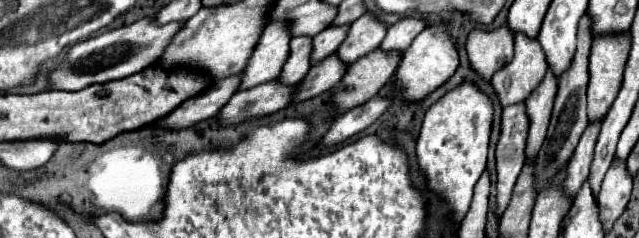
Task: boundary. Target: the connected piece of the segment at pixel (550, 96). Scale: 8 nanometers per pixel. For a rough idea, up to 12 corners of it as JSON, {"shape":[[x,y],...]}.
{"shape":[[548,74],[526,100],[528,158],[544,142],[558,78]]}

